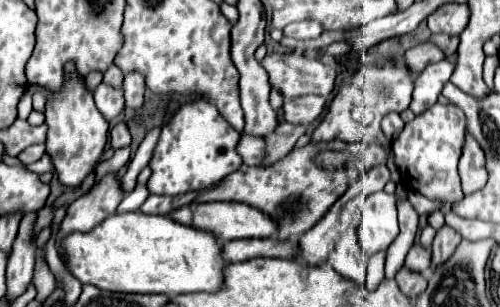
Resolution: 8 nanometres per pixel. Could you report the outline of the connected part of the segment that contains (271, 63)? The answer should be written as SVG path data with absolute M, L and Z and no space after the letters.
M273 53L263 59L269 83L275 85L285 99L299 95L323 95L333 91L335 71L317 59L299 53Z

